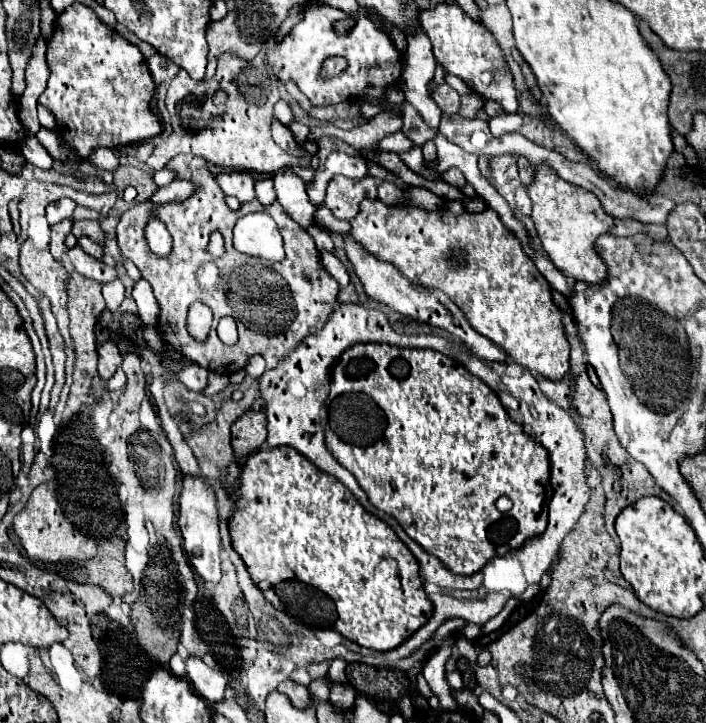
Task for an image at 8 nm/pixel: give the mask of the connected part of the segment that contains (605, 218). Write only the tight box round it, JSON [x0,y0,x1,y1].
[527,166,615,286]

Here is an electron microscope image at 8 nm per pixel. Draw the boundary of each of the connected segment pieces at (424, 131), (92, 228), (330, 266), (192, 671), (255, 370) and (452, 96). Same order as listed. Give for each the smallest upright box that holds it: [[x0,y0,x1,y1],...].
[[401,100,439,146],[73,220,103,244],[321,252,349,286],[185,656,227,702],[245,356,265,378],[429,84,461,114]]

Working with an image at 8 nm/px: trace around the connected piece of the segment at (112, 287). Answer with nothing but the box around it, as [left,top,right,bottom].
[103,280,125,312]

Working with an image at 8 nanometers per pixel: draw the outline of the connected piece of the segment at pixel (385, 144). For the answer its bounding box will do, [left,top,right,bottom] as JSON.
[381,132,413,154]

